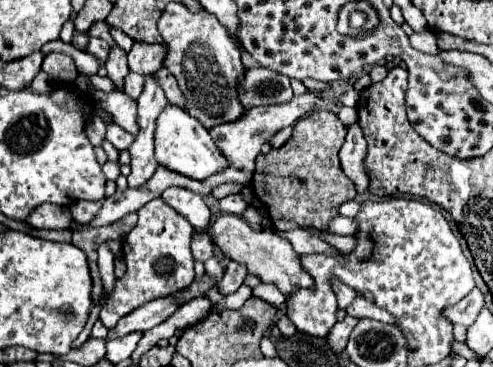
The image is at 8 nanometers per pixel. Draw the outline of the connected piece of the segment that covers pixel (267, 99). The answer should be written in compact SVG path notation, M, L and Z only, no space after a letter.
M251 68L239 86L239 96L247 110L253 106L287 102L287 98L293 96L291 80L285 74L267 68Z

